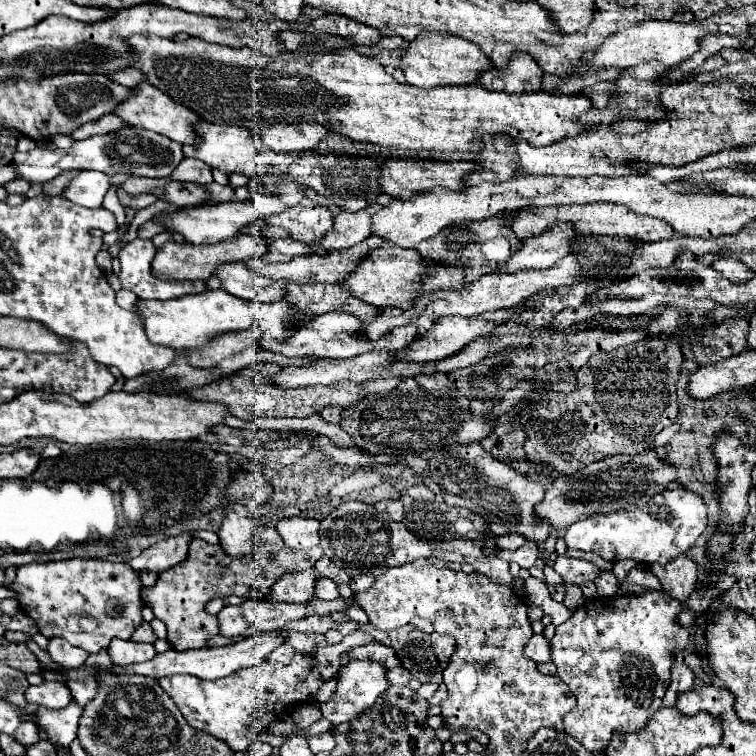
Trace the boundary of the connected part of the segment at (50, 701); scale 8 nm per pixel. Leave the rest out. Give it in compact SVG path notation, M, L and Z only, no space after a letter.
M43 682L39 686L29 686L25 692L29 702L47 706L47 708L65 708L71 702L71 692L65 684L59 682Z

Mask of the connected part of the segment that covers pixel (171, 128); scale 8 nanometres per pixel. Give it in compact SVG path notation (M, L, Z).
M145 82L135 86L133 96L129 96L125 102L121 102L119 108L115 108L113 114L119 116L129 126L153 130L157 134L163 134L163 136L179 142L179 144L193 144L197 140L197 134L193 132L193 126L199 118L195 116L195 112L191 112L183 104L177 104L177 102L169 100L167 94L163 94L161 90L157 90L157 88L153 88L151 84L145 84Z

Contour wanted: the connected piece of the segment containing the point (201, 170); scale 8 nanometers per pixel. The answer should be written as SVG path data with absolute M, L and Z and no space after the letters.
M183 158L181 164L173 170L171 174L173 180L187 180L187 182L195 182L195 184L211 184L213 176L211 176L211 168L195 158Z

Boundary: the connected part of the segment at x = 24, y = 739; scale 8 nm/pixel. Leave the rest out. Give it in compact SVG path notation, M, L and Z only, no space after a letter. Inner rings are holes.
M23 722L21 728L17 728L17 734L15 734L15 740L21 742L23 746L29 746L29 744L37 744L39 740L39 732L33 722Z

